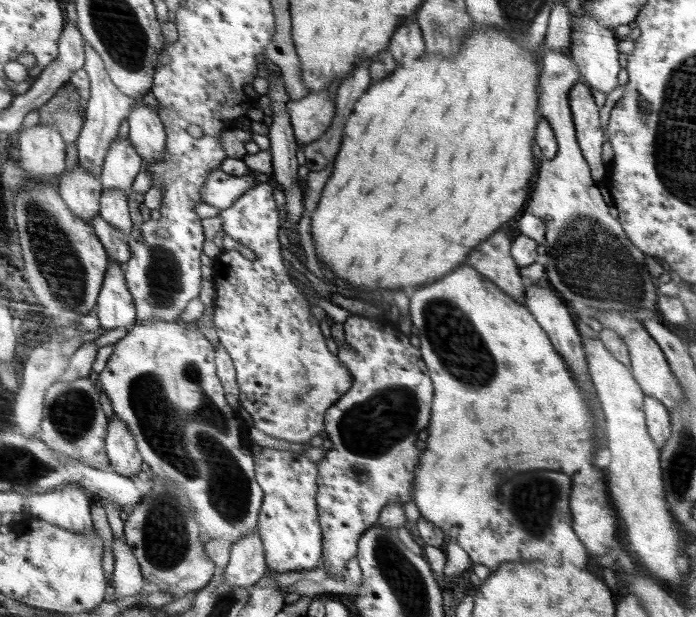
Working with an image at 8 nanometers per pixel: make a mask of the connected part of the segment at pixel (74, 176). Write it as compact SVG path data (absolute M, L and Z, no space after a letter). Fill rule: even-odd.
M78 164L71 171L60 175L55 185L60 188L62 199L78 219L91 223L100 214L99 199L103 192L100 175L84 171Z

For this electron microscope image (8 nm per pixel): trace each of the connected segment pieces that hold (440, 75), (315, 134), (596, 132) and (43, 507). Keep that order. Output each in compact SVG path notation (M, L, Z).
M474 25L471 33L465 36L460 48L455 56L423 54L410 64L398 63L390 77L379 80L368 87L368 90L356 101L354 110L346 121L342 145L334 160L332 176L324 186L316 212L310 216L312 221L310 234L314 241L317 260L324 262L340 280L344 280L344 283L350 286L351 293L354 288L366 288L366 290L374 290L374 288L388 290L390 288L392 290L392 288L432 284L440 280L442 276L452 273L452 268L461 266L466 256L472 252L472 248L476 248L480 242L490 238L502 226L502 222L516 216L526 204L526 198L530 196L530 190L526 188L530 188L532 174L536 172L536 164L530 160L532 160L532 140L537 132L536 124L539 124L536 118L539 101L536 62L532 60L528 52L522 52L520 43L514 41L506 31L501 30L500 26Z
M328 88L286 103L297 145L308 145L324 136L335 117L337 105Z
M578 81L569 94L572 115L576 126L577 142L580 144L586 163L592 168L594 182L601 182L609 173L604 168L600 150L604 144L604 132L600 130L598 106L588 90L588 84Z
M60 485L44 495L26 495L31 518L42 519L55 526L73 530L76 534L93 532L90 520L90 501L80 485Z

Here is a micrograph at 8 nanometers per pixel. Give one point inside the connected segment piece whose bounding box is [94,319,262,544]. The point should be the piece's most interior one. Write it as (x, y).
(159, 378)

